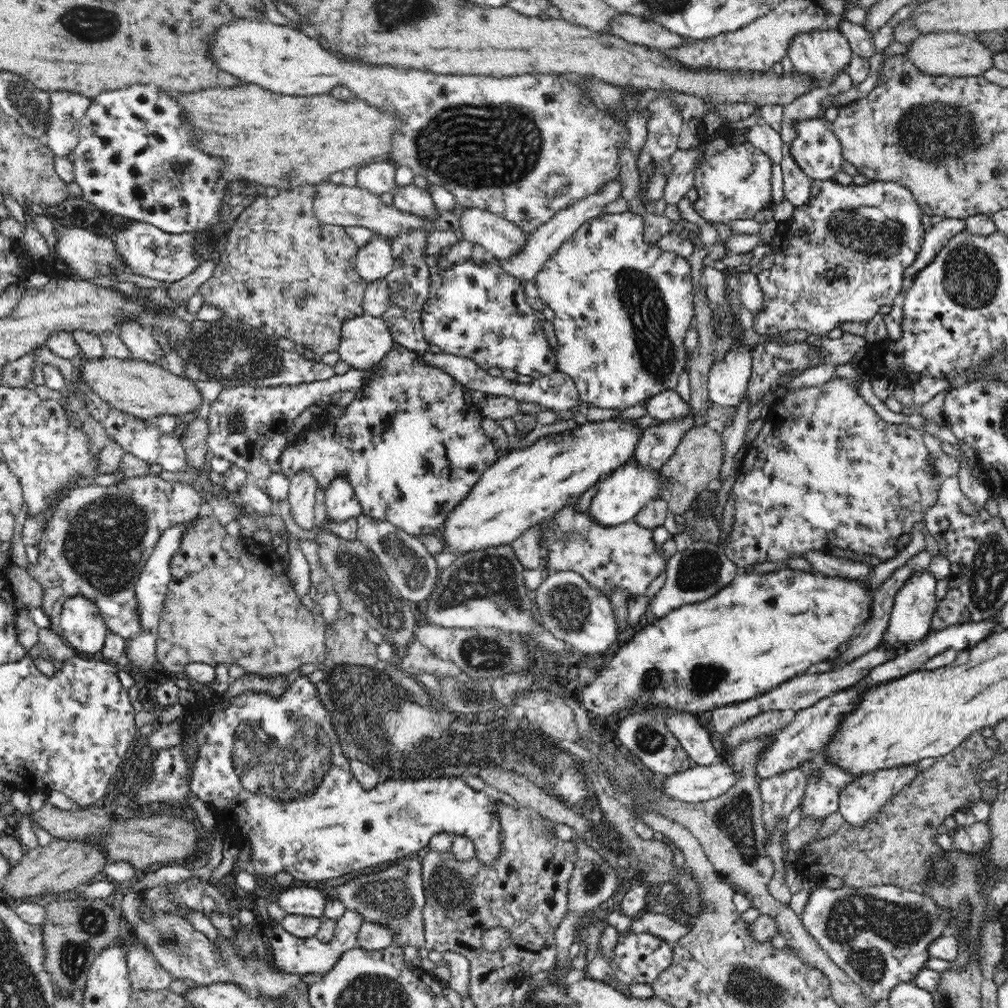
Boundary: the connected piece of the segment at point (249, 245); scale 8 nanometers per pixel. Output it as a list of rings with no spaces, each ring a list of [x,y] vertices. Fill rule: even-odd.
[[[313,184],[298,185],[293,189],[280,190],[276,197],[260,195],[253,201],[250,201],[249,205],[240,214],[234,226],[232,226],[230,234],[227,235],[226,250],[220,254],[220,261],[216,265],[214,274],[200,285],[199,293],[207,304],[212,304],[212,306],[216,306],[218,310],[221,310],[224,317],[234,321],[240,321],[249,327],[261,330],[264,335],[272,339],[287,338],[301,344],[306,351],[314,351],[316,355],[315,360],[318,360],[328,352],[337,352],[339,350],[341,330],[346,320],[366,314],[363,309],[363,298],[367,282],[363,280],[355,269],[355,260],[359,246],[350,238],[350,235],[344,231],[345,227],[324,224],[320,222],[315,215],[313,211],[313,200],[316,191],[317,188],[314,187]]]

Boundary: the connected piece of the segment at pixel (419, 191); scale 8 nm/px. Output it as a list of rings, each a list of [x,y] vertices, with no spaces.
[[[410,183],[396,186],[392,192],[392,204],[402,212],[413,212],[418,216],[436,216],[437,206],[427,189]]]

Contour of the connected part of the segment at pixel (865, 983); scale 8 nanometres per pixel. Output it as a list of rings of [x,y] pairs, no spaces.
[[[802,878],[802,882],[804,891],[808,891],[808,902],[800,916],[803,925],[819,948],[860,986],[872,1003],[887,999],[892,988],[902,982],[909,982],[918,970],[924,969],[924,962],[929,958],[930,942],[947,934],[946,920],[950,913],[940,913],[936,903],[930,897],[916,893],[916,888],[884,884],[866,888],[844,885],[838,889],[830,889],[819,886],[818,880]]]

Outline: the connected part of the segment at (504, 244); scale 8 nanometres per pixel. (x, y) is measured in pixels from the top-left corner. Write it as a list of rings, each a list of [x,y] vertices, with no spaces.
[[[479,208],[463,210],[460,228],[461,238],[480,244],[489,257],[500,261],[517,255],[529,235],[513,222]]]

